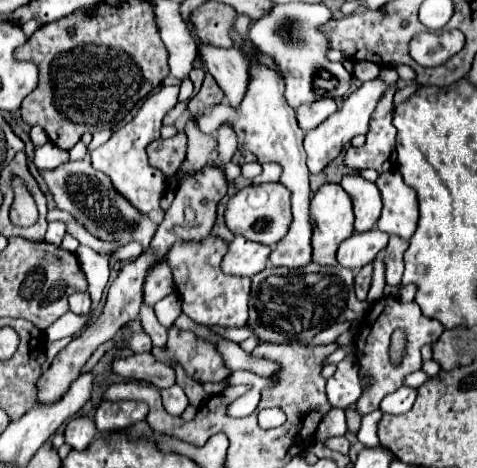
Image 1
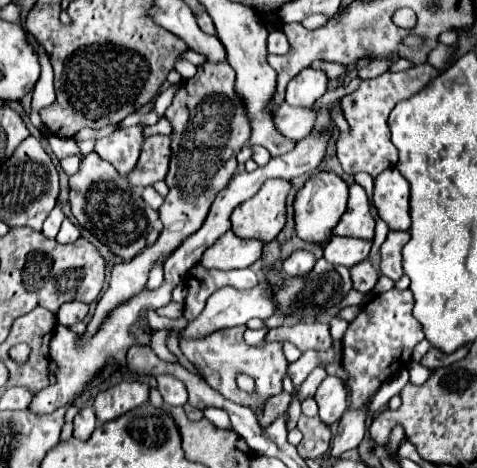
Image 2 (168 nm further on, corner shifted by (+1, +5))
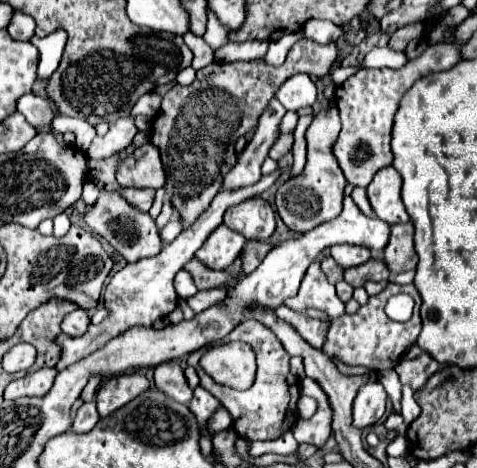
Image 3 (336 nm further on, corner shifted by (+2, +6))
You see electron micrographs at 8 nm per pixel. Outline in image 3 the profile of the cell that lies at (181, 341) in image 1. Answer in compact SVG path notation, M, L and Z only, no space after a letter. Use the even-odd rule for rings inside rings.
M242 321L232 333L228 333L224 337L224 341L246 341L250 343L250 347L256 353L256 363L258 363L258 373L256 373L256 381L250 389L246 391L236 391L230 387L222 387L218 385L210 375L206 375L206 371L198 365L200 355L204 355L204 351L208 347L202 347L194 353L190 353L188 357L188 365L192 365L200 377L200 385L210 391L214 397L218 397L222 401L222 405L230 411L230 415L234 417L234 431L238 433L238 437L242 439L250 439L250 441L272 441L278 439L282 433L286 433L298 419L298 411L296 411L296 401L300 397L300 385L298 379L290 373L288 369L288 361L290 355L284 351L284 347L280 345L278 337L274 337L274 333L270 329L264 329L264 325L258 325L258 321Z

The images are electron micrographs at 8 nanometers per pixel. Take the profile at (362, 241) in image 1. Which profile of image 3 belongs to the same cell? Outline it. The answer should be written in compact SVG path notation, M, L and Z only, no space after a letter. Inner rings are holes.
M334 245L330 249L334 261L342 267L342 269L348 269L348 267L356 267L356 265L362 265L362 261L368 261L372 257L372 253L368 249L362 249L362 247L354 247L354 245Z

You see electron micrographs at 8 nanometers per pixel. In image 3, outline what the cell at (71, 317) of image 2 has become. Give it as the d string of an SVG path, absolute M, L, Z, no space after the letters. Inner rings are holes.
M76 309L74 313L68 313L66 319L62 321L62 331L68 335L68 337L80 337L86 333L90 325L90 317L84 309Z

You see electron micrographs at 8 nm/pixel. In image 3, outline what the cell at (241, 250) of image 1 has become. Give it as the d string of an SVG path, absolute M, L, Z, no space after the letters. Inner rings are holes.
M220 225L214 229L214 233L210 233L196 255L210 269L226 269L240 255L244 243L246 239L240 233L232 231L226 225Z

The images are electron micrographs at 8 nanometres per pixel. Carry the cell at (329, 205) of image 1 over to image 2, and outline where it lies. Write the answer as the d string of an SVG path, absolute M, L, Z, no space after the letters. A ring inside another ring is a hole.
M319 172L313 174L305 186L295 196L295 232L305 242L315 242L319 246L325 246L331 236L333 228L339 224L341 216L347 210L347 184L333 172Z

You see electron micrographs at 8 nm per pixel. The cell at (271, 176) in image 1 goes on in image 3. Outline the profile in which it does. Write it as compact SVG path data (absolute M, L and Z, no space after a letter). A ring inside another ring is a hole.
M280 171L270 173L270 177L262 177L256 185L252 185L250 189L240 189L234 193L218 193L210 207L194 221L194 225L190 225L190 229L184 229L172 243L164 245L162 253L158 257L148 257L148 259L140 259L136 263L128 263L124 269L120 269L108 283L106 287L106 297L104 297L104 305L110 309L110 317L104 319L100 325L90 325L88 331L82 337L66 337L64 333L58 337L58 343L62 345L62 357L56 365L58 371L66 369L68 365L72 365L74 361L98 351L100 347L104 347L110 339L118 337L120 333L132 329L132 327L152 327L156 319L162 319L166 315L170 315L176 307L178 307L178 293L174 289L174 275L184 267L186 261L190 261L190 257L194 257L194 253L202 247L202 243L208 239L208 235L222 225L222 217L224 211L228 207L232 207L234 203L240 203L244 199L250 199L254 195L260 195L262 191L266 191L276 179L278 179Z

